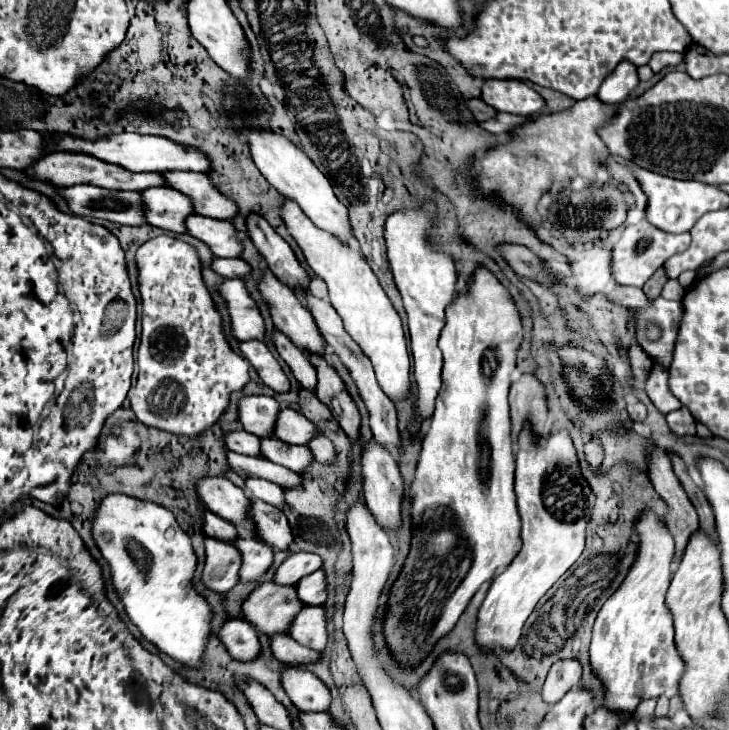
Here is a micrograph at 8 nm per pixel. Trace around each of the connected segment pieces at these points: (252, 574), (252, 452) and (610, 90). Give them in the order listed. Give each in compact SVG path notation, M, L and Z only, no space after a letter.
M243 534L237 542L235 548L243 556L243 566L241 566L241 582L259 582L269 568L273 566L273 550L271 546L259 542L253 536Z
M245 430L227 434L225 444L229 450L239 452L239 454L247 454L247 456L261 456L259 454L259 436L255 434L247 434Z
M621 62L601 84L597 96L607 104L621 104L629 98L629 94L637 88L637 84L639 84L637 66L633 62Z

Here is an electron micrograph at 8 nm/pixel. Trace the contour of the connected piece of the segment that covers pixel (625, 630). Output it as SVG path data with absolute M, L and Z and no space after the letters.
M653 510L639 514L635 532L639 536L637 558L621 586L599 610L589 650L591 666L605 686L605 706L613 712L631 714L635 714L643 698L659 698L669 688L675 690L685 670L679 650L675 650L675 630L665 602L667 586L673 578L675 540L667 530L665 518L659 518Z

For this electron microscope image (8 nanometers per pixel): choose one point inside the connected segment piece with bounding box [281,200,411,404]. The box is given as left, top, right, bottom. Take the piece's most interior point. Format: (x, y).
(355, 292)

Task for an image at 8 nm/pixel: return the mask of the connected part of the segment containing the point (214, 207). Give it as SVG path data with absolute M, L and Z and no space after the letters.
M165 172L167 186L187 194L195 202L195 212L211 218L223 218L231 220L239 214L237 202L231 202L229 198L223 198L215 186L211 186L211 178L207 174L199 172Z

